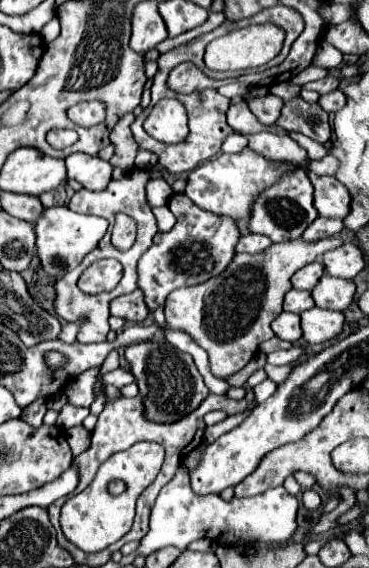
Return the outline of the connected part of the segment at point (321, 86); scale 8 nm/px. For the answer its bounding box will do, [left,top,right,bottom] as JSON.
[303,76,339,94]

